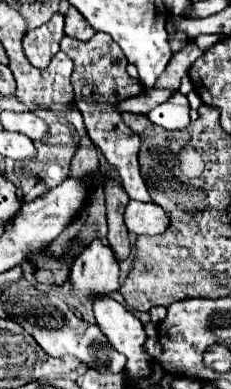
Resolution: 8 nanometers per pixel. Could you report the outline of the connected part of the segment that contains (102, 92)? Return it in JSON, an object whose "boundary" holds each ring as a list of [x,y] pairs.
{"boundary":[[[96,32],[96,36],[88,42],[74,40],[70,36],[64,36],[60,42],[60,50],[68,54],[68,58],[74,62],[72,72],[72,86],[74,86],[74,104],[84,116],[84,124],[88,130],[88,136],[92,142],[102,150],[108,164],[116,168],[118,176],[122,178],[124,190],[130,198],[148,202],[150,194],[146,190],[146,184],[142,182],[140,168],[138,168],[138,150],[140,150],[140,138],[122,122],[122,114],[116,110],[118,102],[138,96],[144,90],[144,84],[136,78],[130,78],[126,72],[126,56],[120,50],[120,46],[104,32]]]}

